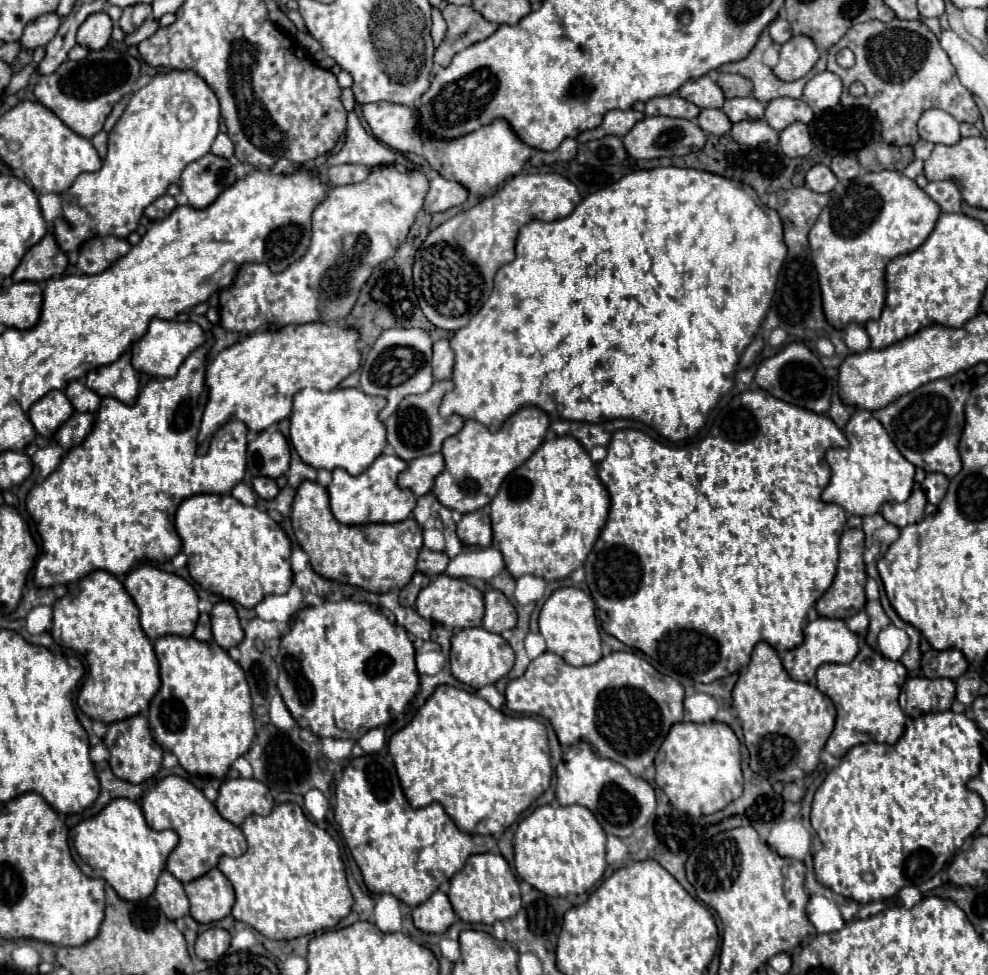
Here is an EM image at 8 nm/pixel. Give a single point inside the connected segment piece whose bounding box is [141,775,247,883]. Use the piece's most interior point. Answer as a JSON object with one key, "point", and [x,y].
{"point":[174,803]}

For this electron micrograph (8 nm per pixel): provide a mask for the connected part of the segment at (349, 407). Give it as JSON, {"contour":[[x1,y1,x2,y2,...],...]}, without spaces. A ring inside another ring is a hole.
{"contour":[[303,389,293,397,293,411,291,411,291,443,299,457,315,467,315,469,345,469,351,475,363,473,385,449,385,425,379,419,379,411,385,407,385,397,365,395,361,389,331,389,331,391,317,391,317,389]]}

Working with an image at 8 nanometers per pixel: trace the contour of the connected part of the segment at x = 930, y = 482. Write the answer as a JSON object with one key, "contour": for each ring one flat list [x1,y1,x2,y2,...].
{"contour":[[927,473,925,481,921,483,921,489,923,489,927,501,933,503,933,505,937,505,945,497,947,485,949,485,949,479,943,477,941,473]]}

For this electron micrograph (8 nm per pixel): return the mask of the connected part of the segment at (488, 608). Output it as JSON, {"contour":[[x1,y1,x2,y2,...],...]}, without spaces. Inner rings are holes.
{"contour":[[491,589,485,593,485,617,483,617,483,627,493,633,501,633,505,629,515,627,517,623,517,611,515,607,507,601,507,597]]}

